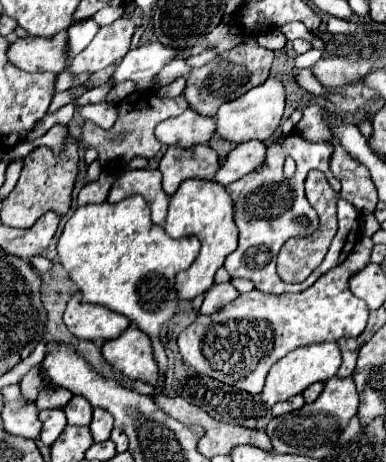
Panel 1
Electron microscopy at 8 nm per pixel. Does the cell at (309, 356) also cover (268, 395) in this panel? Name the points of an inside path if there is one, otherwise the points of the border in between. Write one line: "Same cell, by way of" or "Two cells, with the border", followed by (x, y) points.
Same cell, by way of (287, 376)

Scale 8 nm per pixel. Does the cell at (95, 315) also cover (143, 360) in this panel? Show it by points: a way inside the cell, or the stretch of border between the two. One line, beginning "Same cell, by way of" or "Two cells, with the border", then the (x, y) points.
Two cells, with the border (106, 341), (114, 340), (121, 336), (131, 324)

